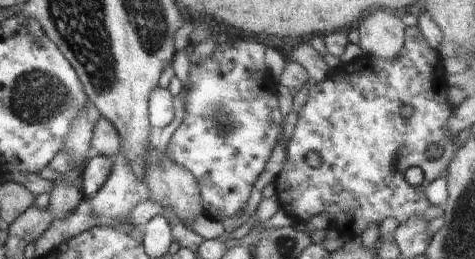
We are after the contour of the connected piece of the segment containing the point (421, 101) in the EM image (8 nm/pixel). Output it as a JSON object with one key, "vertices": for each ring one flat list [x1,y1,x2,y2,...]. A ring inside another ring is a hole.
{"vertices":[[418,25,405,27,404,34,405,37,403,47,394,58,391,58,390,60,385,58,382,60,381,58,376,58,371,54,363,53,361,57,353,61,353,63,341,64,338,69,329,74,325,79,323,79,323,81,317,82,315,85,309,88,308,99,298,112,294,127,295,131,293,131,291,139,289,139,289,141,286,143,287,159,285,165,273,183,276,187,275,199,279,204,279,207,283,207,283,209,289,213,294,224,305,223,314,215,319,215,319,213,329,213,329,215,332,215,333,217,330,227,337,229,337,231,339,231,339,233,341,233,341,235,345,236,347,239,353,239,357,236,361,237,361,234,369,226,371,226,372,223,375,223,375,221,382,222,383,220,387,219,387,217,395,217,395,219,398,219,399,224,402,224,415,216,418,218,425,218,427,221,431,221,432,219,443,215,443,208,441,209,441,207,438,205,431,204,431,202,429,202,425,195,425,189,448,168,448,163,453,157,453,154,456,152,454,146,452,145,453,141,446,138,444,134,445,124,450,118,453,110,449,106,447,100,449,83,441,63,443,57,439,55,437,49,433,49,431,46,429,46,429,44,427,44,427,40,423,38,423,34,421,34,421,30,419,30],[407,105,411,107,411,115,403,115,401,112,403,111,403,107,407,107],[435,143,437,143,439,147,442,147,443,151,441,151,441,155,439,155,439,157,435,157,435,159,428,159,426,154,427,149,429,149,431,145,435,145],[308,151,316,151,321,155,323,162,321,163,320,167,313,168,307,165],[411,166,419,167,419,169,421,169,421,171,424,173,424,180,420,185,411,186,405,180,405,171,407,171,407,169,409,169]]}

